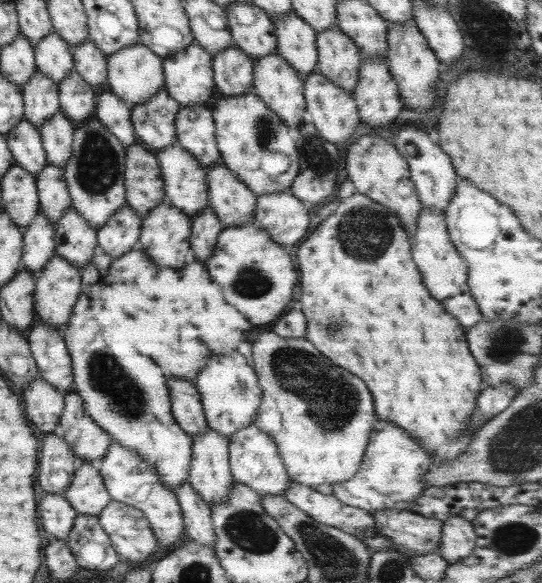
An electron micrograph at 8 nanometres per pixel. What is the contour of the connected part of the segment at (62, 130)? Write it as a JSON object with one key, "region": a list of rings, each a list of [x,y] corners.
{"region":[[[58,110],[50,115],[38,130],[46,162],[62,169],[71,156],[72,135],[75,126]]]}

